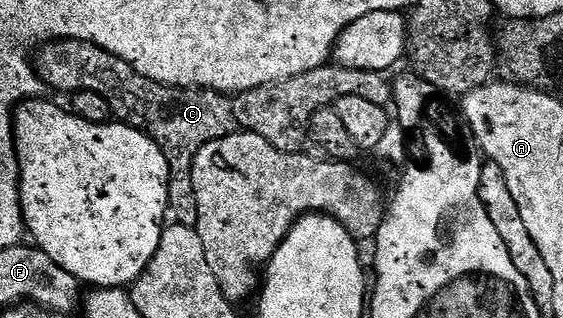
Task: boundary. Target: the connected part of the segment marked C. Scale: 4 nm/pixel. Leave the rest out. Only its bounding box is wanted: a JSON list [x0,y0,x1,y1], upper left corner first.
[32,40,392,228]

